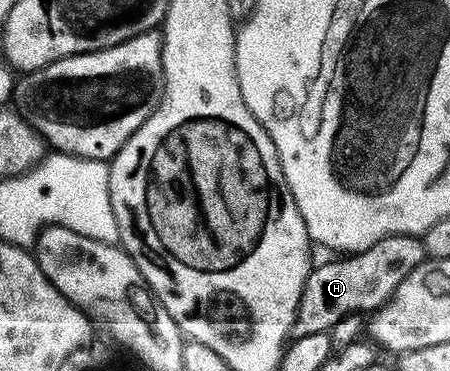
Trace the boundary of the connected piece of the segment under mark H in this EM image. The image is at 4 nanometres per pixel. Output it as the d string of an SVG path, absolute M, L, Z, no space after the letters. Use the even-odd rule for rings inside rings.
M389 234L373 246L349 254L352 255L341 262L324 262L321 266L319 263L308 274L300 307L296 309L296 321L291 328L296 338L331 331L331 326L338 325L347 314L379 310L391 298L398 284L402 284L412 269L426 258L425 245L415 234Z

